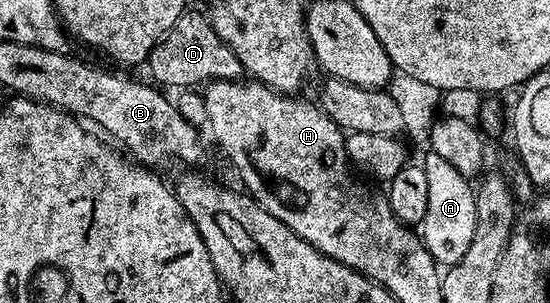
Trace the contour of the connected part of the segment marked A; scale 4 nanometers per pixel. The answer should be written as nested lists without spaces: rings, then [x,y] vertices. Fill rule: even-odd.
[[[430,150],[425,154],[420,165],[426,173],[429,185],[429,203],[426,216],[420,223],[420,236],[437,265],[447,268],[462,260],[462,256],[470,248],[471,237],[474,236],[474,227],[477,224],[475,187],[438,153]]]

